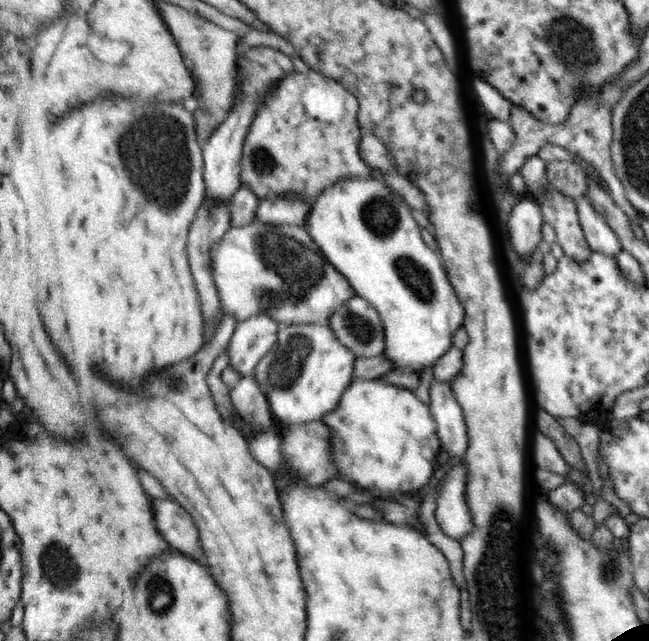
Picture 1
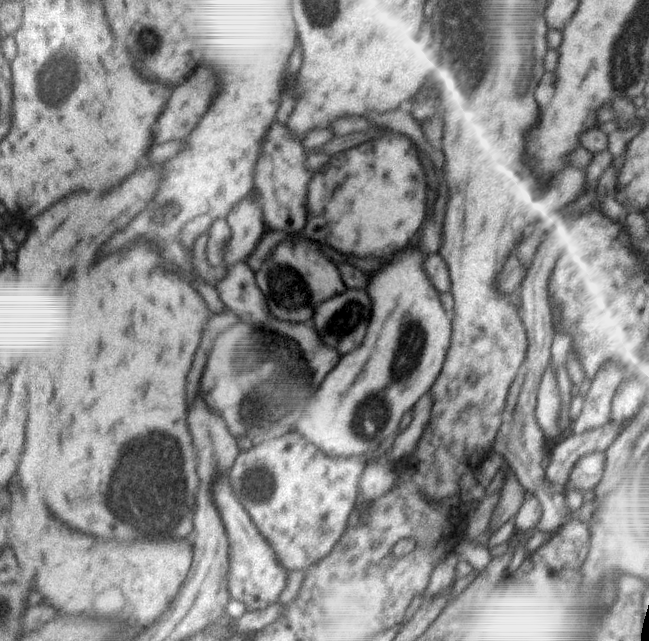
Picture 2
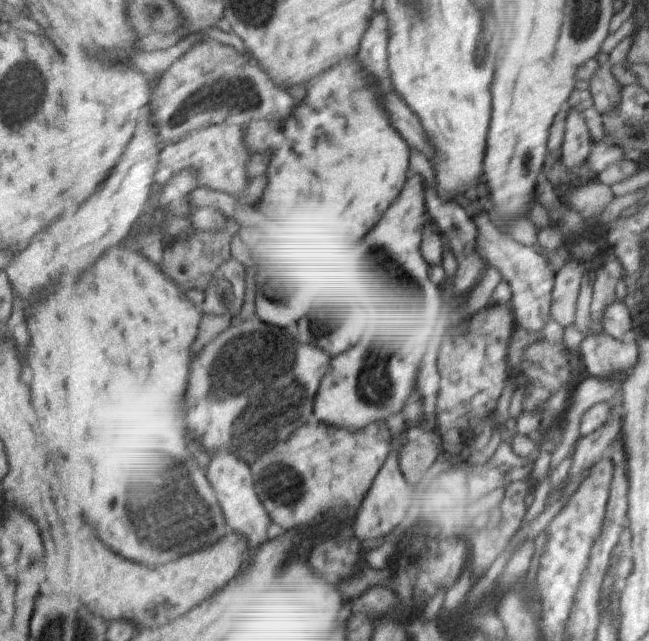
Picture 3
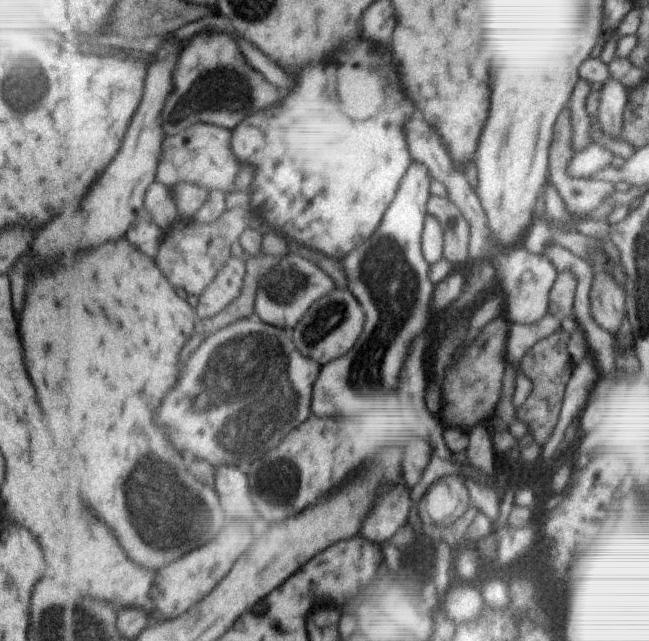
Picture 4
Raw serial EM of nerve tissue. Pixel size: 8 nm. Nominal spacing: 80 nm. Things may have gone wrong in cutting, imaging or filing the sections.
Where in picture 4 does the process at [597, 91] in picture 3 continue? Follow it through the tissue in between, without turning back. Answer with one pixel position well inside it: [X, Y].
[614, 101]

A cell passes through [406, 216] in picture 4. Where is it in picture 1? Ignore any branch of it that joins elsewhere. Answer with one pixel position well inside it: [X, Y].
[366, 232]

